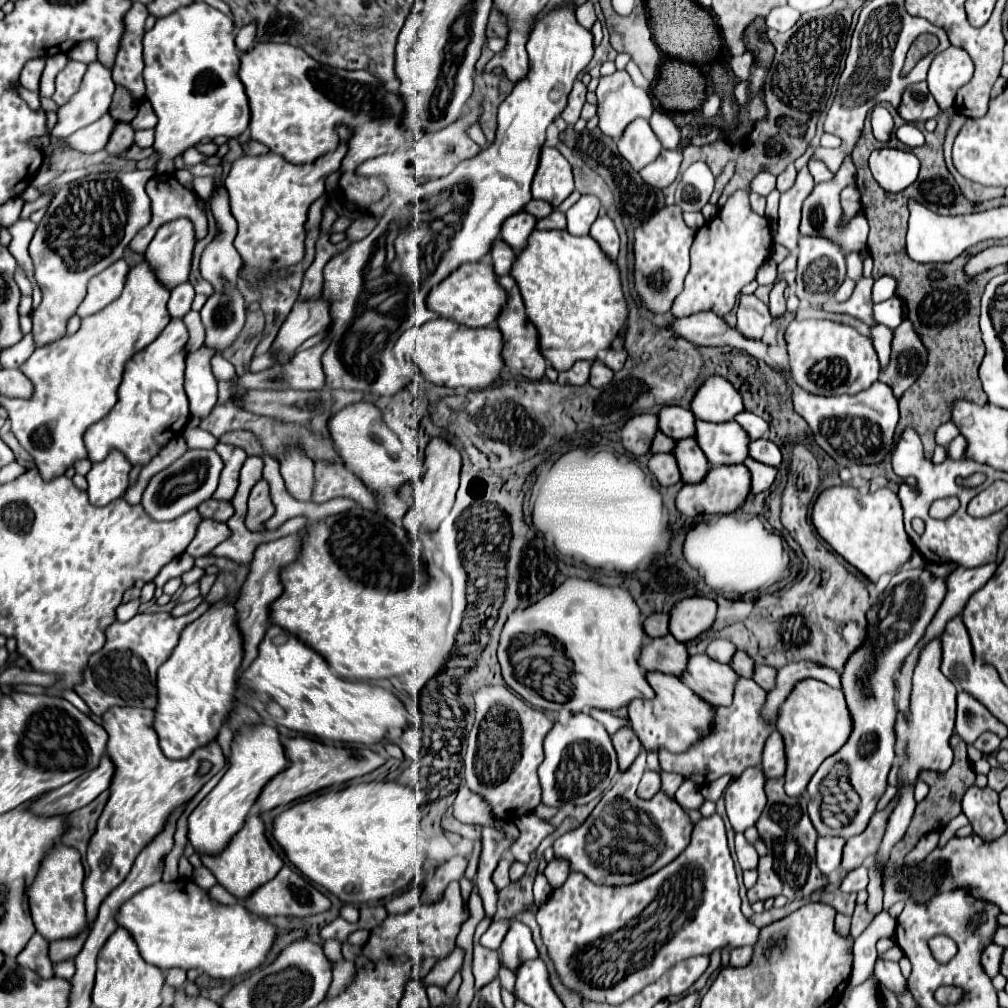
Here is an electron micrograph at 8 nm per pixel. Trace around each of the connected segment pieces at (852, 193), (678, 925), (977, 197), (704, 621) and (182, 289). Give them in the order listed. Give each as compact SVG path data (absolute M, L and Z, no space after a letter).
M850 184L840 194L840 202L842 206L842 224L850 222L850 218L860 212L861 201L860 201L860 192L856 188L855 184Z
M718 814L700 818L694 824L692 842L686 846L686 850L644 882L610 888L596 886L582 874L570 874L562 888L554 890L544 908L538 910L536 920L564 986L578 992L582 998L608 1004L622 1004L624 1000L632 998L632 994L656 982L664 970L670 970L682 958L712 954L728 944L730 948L754 946L760 932L740 912L735 865L728 850L724 822Z
M958 172L952 174L954 180L958 182L960 186L960 192L972 202L972 204L982 204L986 200L992 200L992 198L998 198L1000 196L1000 188L988 188L988 186L980 186L976 182L968 182L964 176L960 176Z
M684 598L670 610L668 630L678 642L688 642L708 630L716 618L716 602L708 598Z
M186 282L184 286L176 286L176 290L170 292L170 300L168 300L170 318L184 318L190 312L192 298L194 298L194 288L190 282Z

